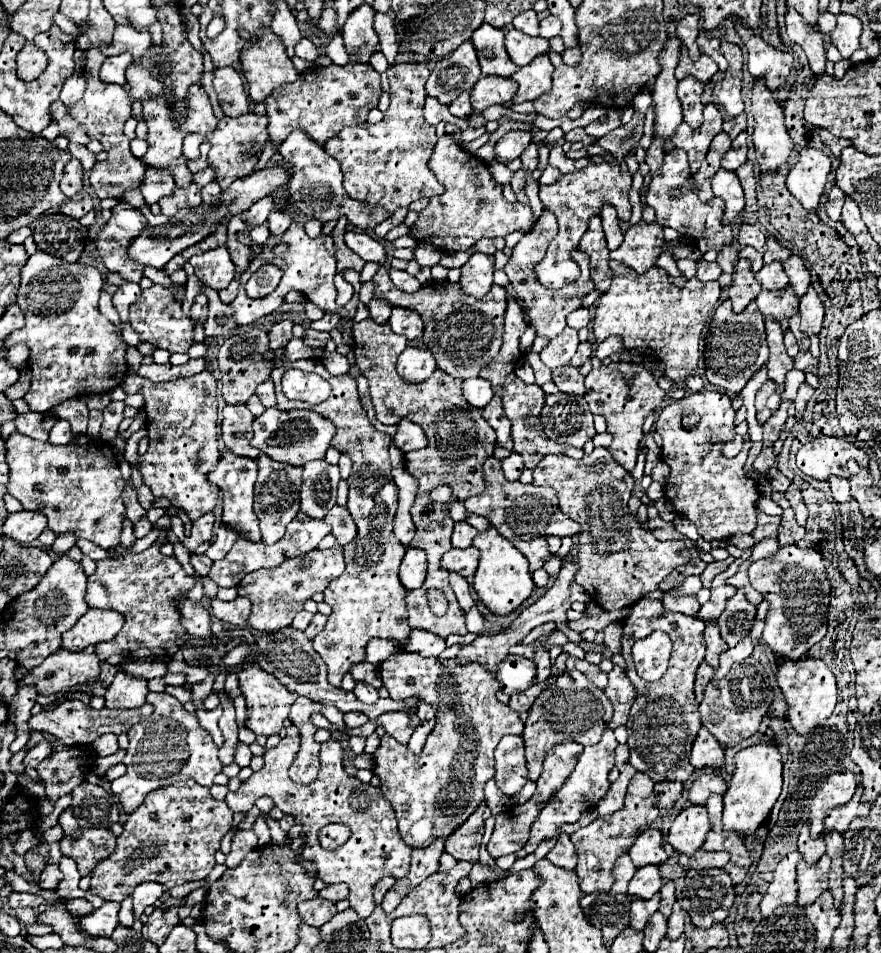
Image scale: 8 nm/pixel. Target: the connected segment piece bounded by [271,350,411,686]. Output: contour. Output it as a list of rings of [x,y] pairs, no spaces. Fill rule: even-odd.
[[[283,350],[277,352],[275,366],[271,372],[271,380],[275,382],[275,392],[277,392],[277,408],[279,410],[313,410],[321,414],[323,418],[331,420],[333,426],[337,428],[333,436],[333,446],[345,452],[351,462],[351,476],[347,478],[349,482],[349,502],[347,508],[359,528],[357,536],[353,538],[353,544],[343,546],[345,550],[345,572],[333,580],[325,594],[325,602],[333,608],[327,626],[323,632],[319,632],[313,638],[313,648],[315,652],[323,658],[329,670],[329,684],[331,686],[341,686],[343,676],[351,670],[353,664],[365,662],[365,646],[371,638],[391,638],[391,640],[405,640],[409,636],[411,628],[407,624],[405,616],[405,596],[407,590],[399,582],[399,564],[405,556],[405,546],[399,544],[399,540],[393,536],[393,516],[397,510],[397,488],[391,478],[391,462],[389,462],[389,446],[391,446],[391,436],[383,434],[373,428],[369,422],[361,402],[359,402],[359,392],[357,392],[357,382],[351,374],[343,376],[331,376],[319,360],[297,360],[293,364],[281,360]],[[297,368],[303,372],[315,372],[321,378],[325,378],[331,386],[333,392],[323,404],[307,404],[307,402],[291,402],[287,396],[281,392],[281,376],[289,370]]]

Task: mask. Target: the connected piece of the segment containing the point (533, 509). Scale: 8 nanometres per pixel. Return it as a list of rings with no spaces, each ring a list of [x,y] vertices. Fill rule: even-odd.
[[[493,456],[489,460],[485,460],[483,474],[485,474],[483,494],[465,500],[465,508],[471,514],[485,516],[497,528],[497,532],[503,538],[507,538],[509,542],[515,542],[515,538],[523,538],[523,536],[559,536],[559,538],[565,538],[565,536],[575,536],[581,532],[581,526],[559,510],[557,494],[551,488],[521,484],[521,482],[507,482],[503,472],[501,472],[501,462]]]

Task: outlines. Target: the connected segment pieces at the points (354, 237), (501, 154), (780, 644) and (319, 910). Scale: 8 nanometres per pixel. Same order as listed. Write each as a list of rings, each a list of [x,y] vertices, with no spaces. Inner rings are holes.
[[[345,232],[345,244],[359,254],[365,262],[377,262],[377,264],[385,264],[387,256],[385,256],[385,248],[381,246],[381,242],[377,242],[375,238],[371,238],[365,232]]]
[[[507,132],[497,144],[495,144],[495,156],[499,162],[507,164],[521,156],[521,152],[531,144],[531,132]]]
[[[783,546],[775,554],[757,560],[749,566],[751,586],[763,594],[769,602],[769,614],[765,620],[763,642],[771,646],[779,656],[799,660],[807,650],[817,644],[827,632],[827,608],[829,608],[829,580],[815,548]]]
[[[313,898],[313,900],[307,900],[307,902],[299,902],[297,912],[299,912],[299,916],[303,918],[305,924],[315,926],[315,928],[323,926],[327,920],[331,920],[337,914],[335,904],[329,902],[329,900],[323,900],[323,898]]]

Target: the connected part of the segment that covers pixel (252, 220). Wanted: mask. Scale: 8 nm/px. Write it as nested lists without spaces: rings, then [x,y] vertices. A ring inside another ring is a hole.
[[[267,196],[265,200],[259,200],[257,204],[253,204],[253,208],[249,208],[249,212],[245,216],[245,222],[249,226],[259,226],[269,218],[271,210],[273,210],[273,198]]]

